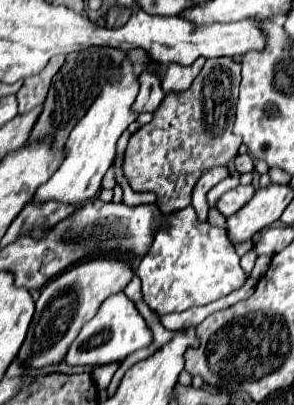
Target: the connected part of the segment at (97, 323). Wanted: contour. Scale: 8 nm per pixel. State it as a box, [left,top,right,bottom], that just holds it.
[65,291,153,365]

